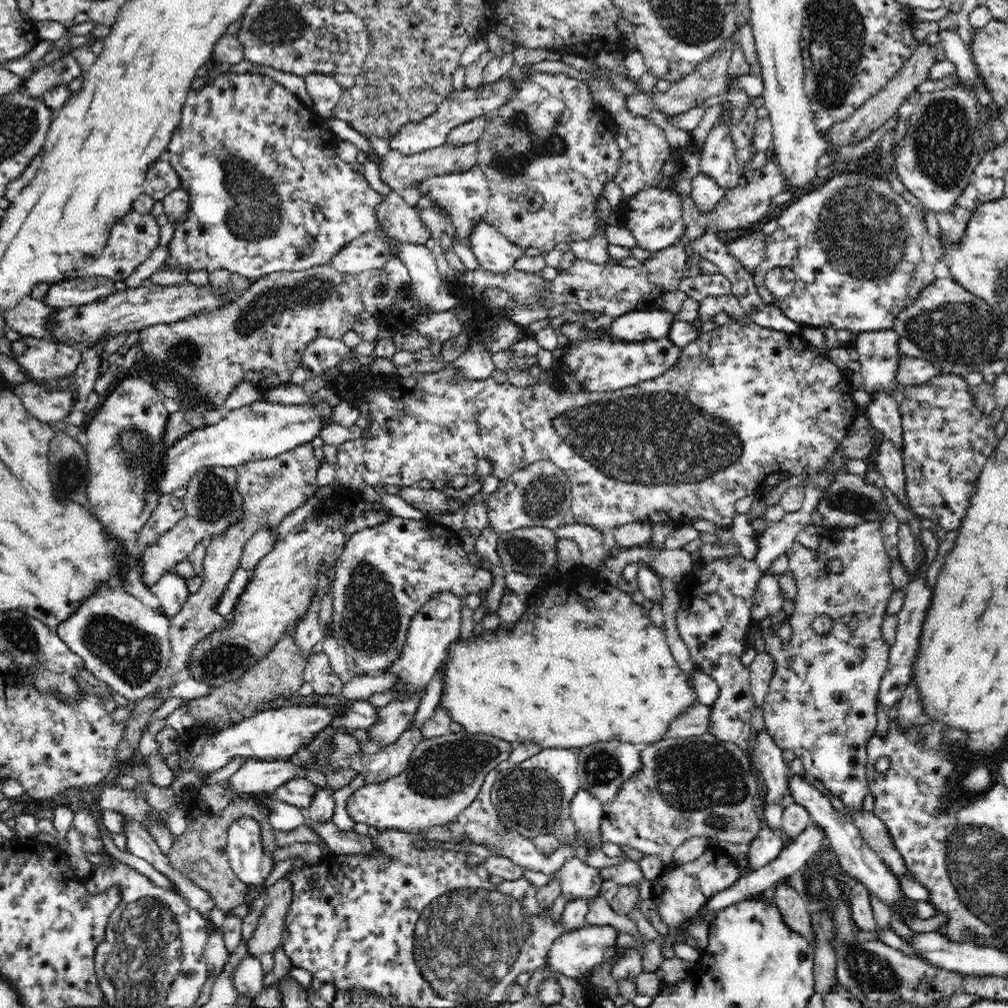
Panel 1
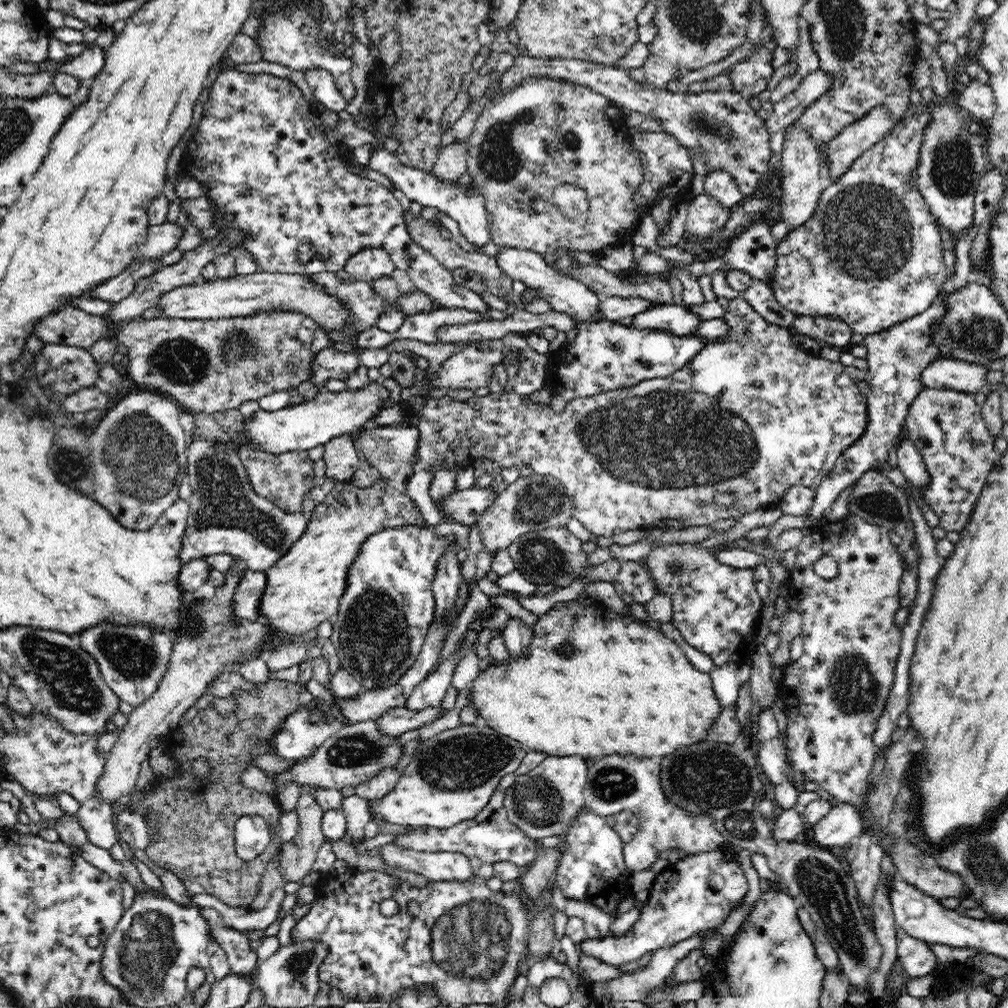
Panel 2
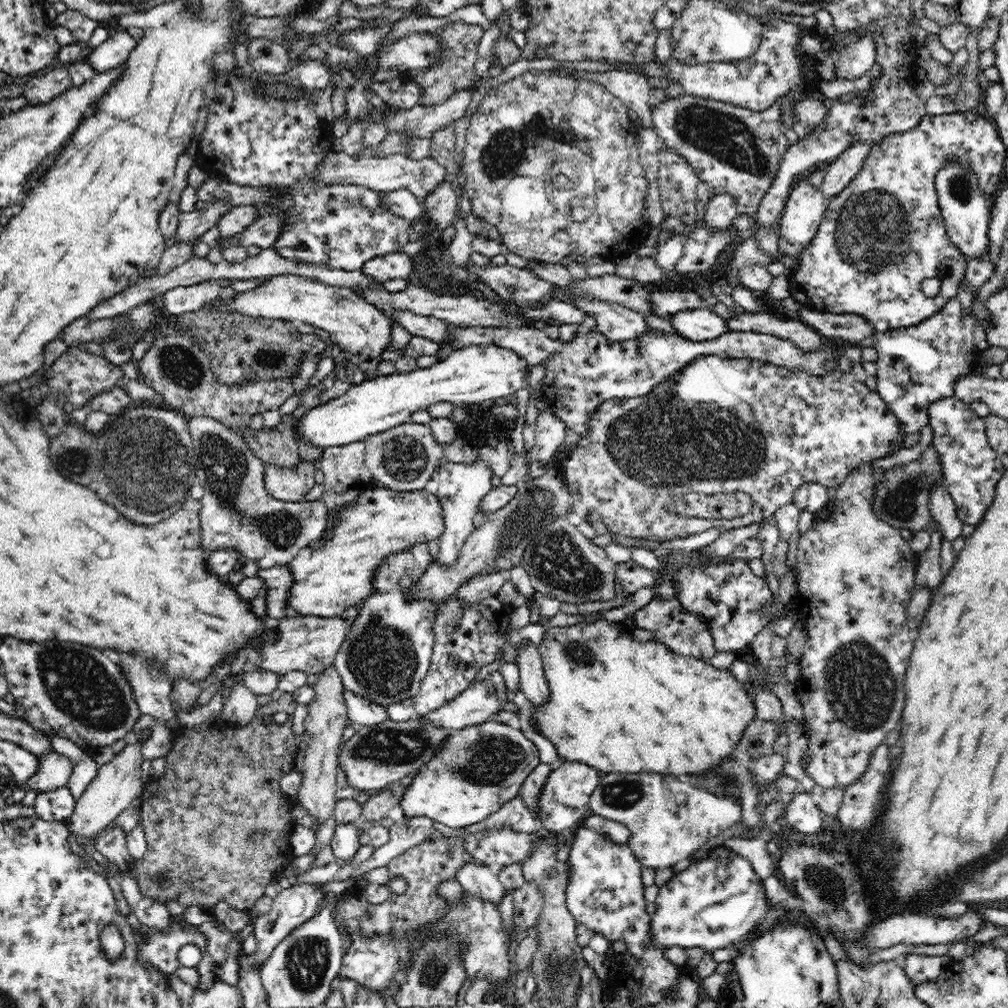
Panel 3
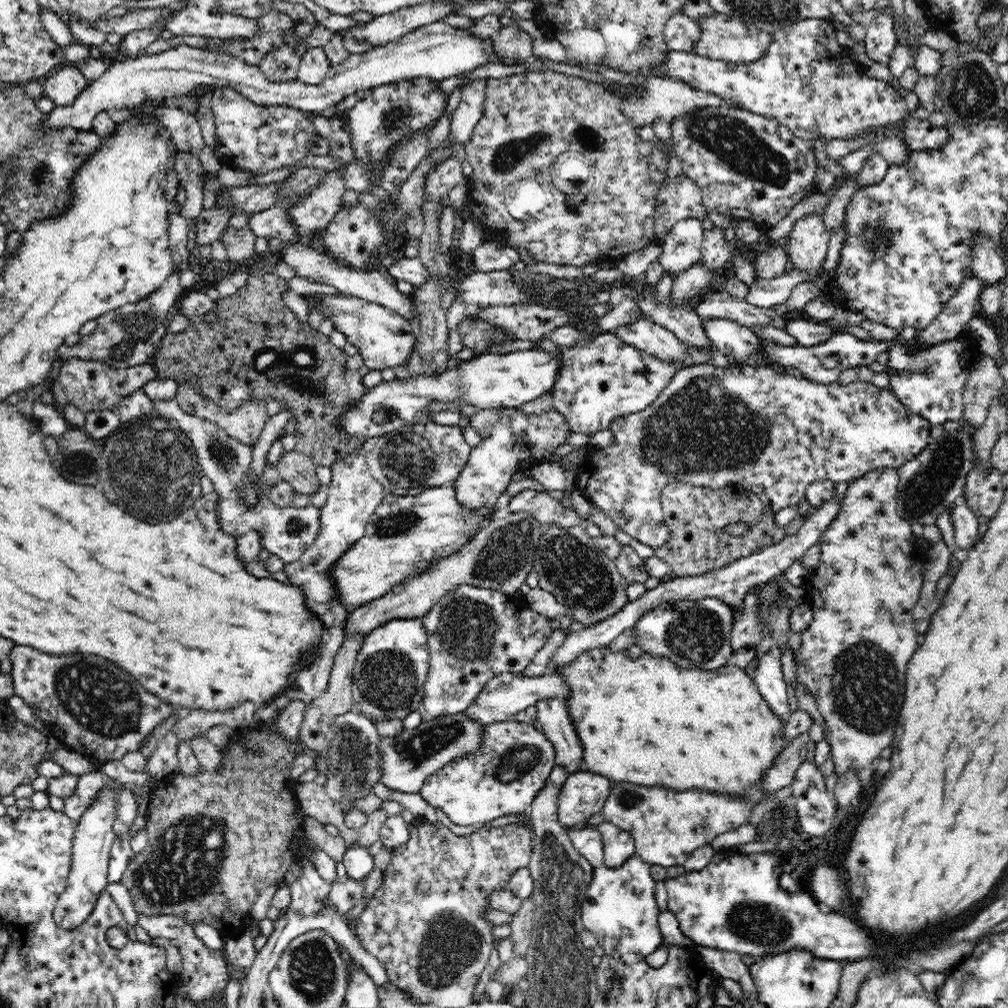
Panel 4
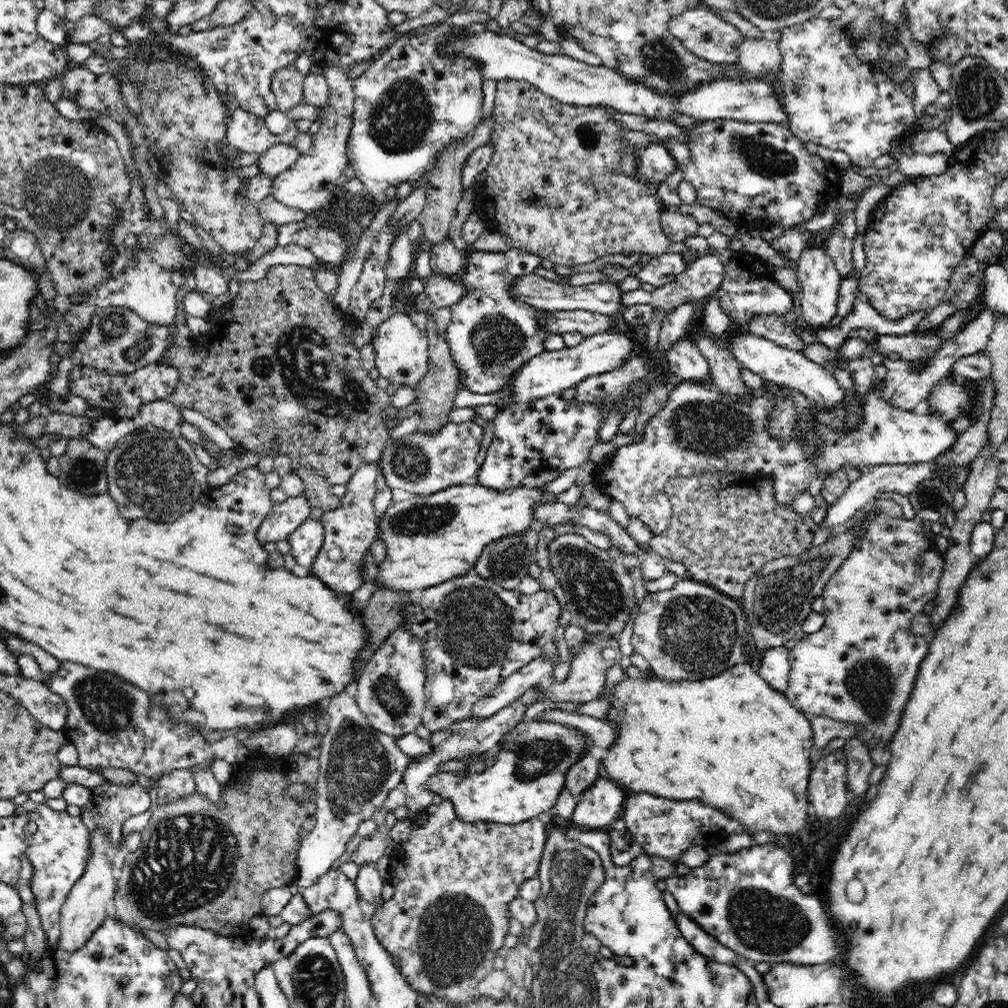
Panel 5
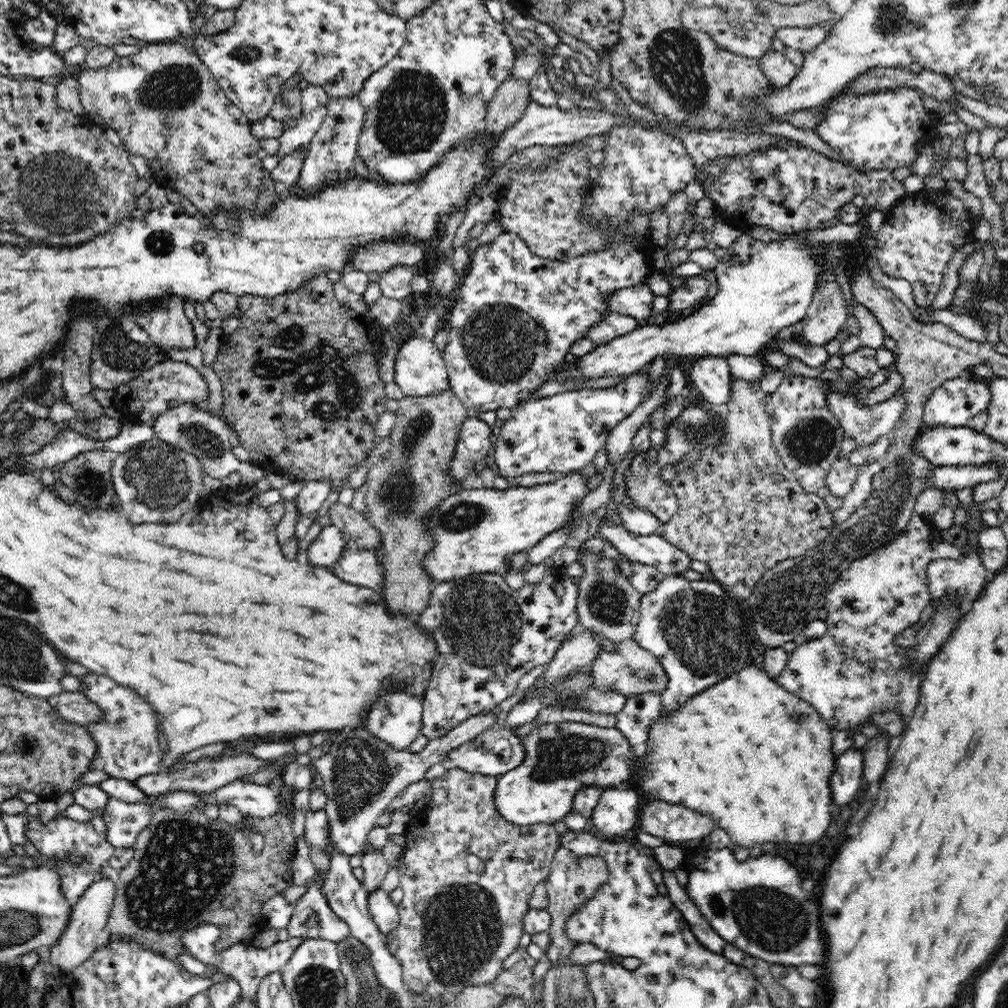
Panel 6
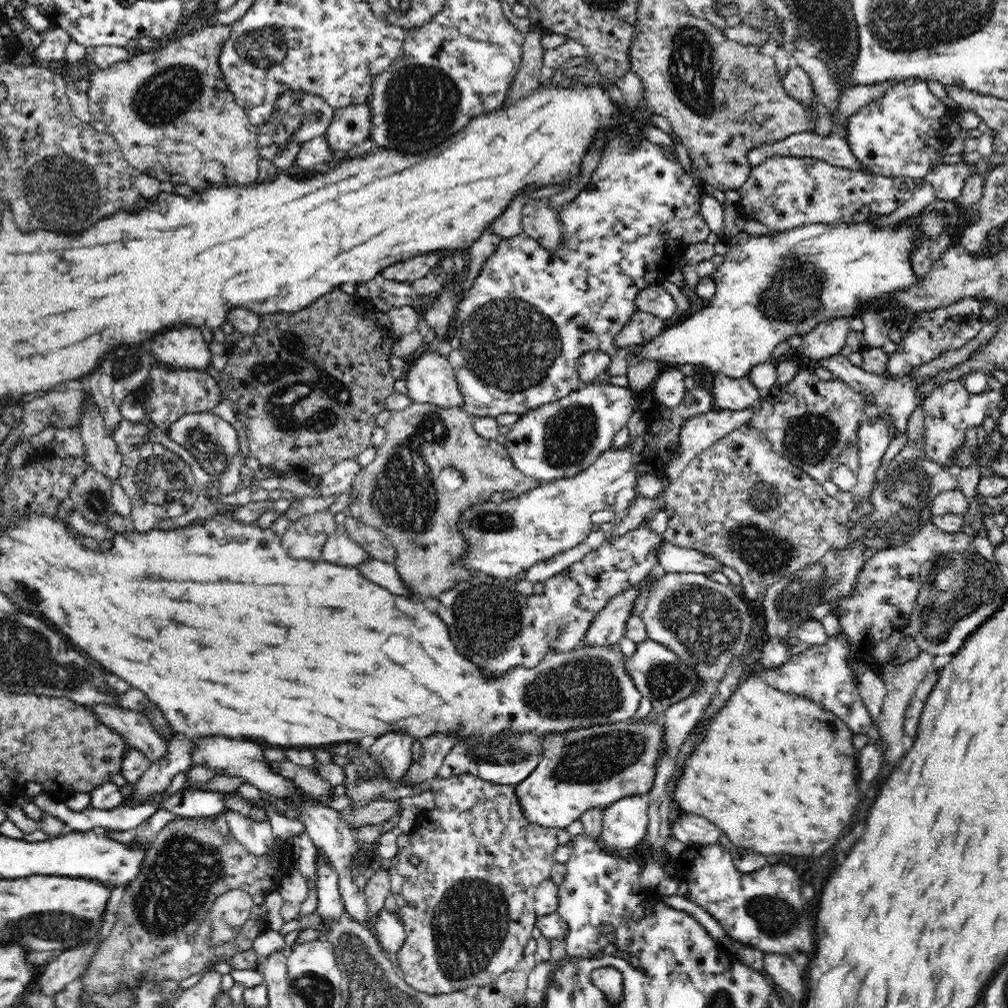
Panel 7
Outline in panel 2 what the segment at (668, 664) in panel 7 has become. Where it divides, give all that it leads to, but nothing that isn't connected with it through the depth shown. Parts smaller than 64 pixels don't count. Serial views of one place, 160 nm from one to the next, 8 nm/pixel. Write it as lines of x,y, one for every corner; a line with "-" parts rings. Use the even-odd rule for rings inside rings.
432,706
420,710
411,710
410,708
394,707
388,709
388,712
383,712
373,721
376,723
380,734
388,736
399,736
409,730
416,730
425,724
430,724
433,720
442,716
444,713
439,713
440,706

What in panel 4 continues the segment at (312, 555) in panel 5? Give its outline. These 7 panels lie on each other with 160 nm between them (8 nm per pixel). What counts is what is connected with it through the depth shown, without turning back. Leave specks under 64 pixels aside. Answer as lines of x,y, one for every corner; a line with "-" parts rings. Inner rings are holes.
154,400
155,411
170,423
176,423
192,441
196,451
201,474
210,478
214,491
220,494
218,517
222,522
222,529
236,537
244,536
252,530
257,530
261,536
261,548
270,554
276,554
284,564
296,562
307,552
307,548
318,536
320,510
310,505
306,508
288,506
278,508
269,498
268,484
262,479
259,482
260,504
256,508
246,508
241,501
241,486
248,484
246,474
252,464
253,445
247,445
229,436
216,424
196,416
186,414
175,400

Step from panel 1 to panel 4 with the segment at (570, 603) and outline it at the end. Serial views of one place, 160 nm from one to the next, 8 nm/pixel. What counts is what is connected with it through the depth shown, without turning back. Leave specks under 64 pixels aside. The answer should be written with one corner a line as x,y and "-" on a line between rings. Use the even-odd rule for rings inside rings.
603,646
584,651
572,662
562,668
554,669
553,672
561,674
567,682
567,686
569,686
569,697
566,700
567,709
584,749
583,768
617,783
632,783
645,787
666,787
673,791
700,789
701,791
722,794
738,794
738,796
746,794
744,797
756,802
758,798
762,800
762,796
764,796
764,792
754,790
756,782
760,782
760,787
762,787
762,780
766,778
766,774
762,774
762,772
768,772
774,766
775,758
779,755
779,752
783,751
788,743
791,743
791,740
783,740
781,737
784,718
776,716
771,711
770,704
760,696
759,688
755,681
750,679
750,675
734,665
728,664
726,667
720,667
714,671
706,671
700,668
688,669
676,665
668,658
656,658
656,656
646,652
642,653
640,657
632,659
624,651
612,652
609,647

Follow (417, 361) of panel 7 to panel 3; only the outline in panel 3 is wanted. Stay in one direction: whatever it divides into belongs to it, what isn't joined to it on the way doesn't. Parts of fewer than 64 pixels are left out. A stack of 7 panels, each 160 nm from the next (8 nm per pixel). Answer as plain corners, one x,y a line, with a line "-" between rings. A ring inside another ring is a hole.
285,274
269,276
258,287
236,292
235,299
225,300
227,308
243,312
246,316
260,316
270,320
288,320
289,323
306,322
326,331
331,342
348,351
355,367
363,373
376,369
383,360
383,352
391,344
392,318
374,304
360,298
352,289
327,285
310,278

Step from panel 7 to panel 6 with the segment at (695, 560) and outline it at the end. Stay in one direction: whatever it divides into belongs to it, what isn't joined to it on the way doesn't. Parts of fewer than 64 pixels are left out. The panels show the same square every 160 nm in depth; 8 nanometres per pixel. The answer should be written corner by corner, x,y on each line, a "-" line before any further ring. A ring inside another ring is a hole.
611,507
612,526
605,522
598,525
598,536
611,542
618,552
638,564
655,566
665,575
678,575
690,569
691,558
677,546
663,540
656,533
650,536
634,534
620,524
618,512

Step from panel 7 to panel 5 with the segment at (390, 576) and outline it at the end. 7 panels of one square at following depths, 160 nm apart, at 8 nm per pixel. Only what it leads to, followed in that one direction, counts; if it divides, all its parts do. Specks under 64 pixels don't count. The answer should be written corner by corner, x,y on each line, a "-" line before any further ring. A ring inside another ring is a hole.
376,463
360,465
345,484
346,494
340,498
340,508
323,512
323,546
311,564
310,576
318,576
328,588
336,592
351,594
363,582
363,560
377,538
377,524
374,520
374,499
376,498

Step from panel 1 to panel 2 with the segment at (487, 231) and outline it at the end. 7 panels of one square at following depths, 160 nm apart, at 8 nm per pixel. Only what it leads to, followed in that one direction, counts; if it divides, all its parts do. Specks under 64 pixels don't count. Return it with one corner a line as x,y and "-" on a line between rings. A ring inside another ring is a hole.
500,246
500,251
495,256
495,261
506,276
509,276
512,280
520,280
529,289
542,291
554,311
565,312
566,315
572,316
574,323
579,326
582,326
584,322
603,320
603,316
599,316
601,295
590,289
588,285
582,284
579,280
561,275
558,273
559,270
548,265
544,259
537,252
505,246

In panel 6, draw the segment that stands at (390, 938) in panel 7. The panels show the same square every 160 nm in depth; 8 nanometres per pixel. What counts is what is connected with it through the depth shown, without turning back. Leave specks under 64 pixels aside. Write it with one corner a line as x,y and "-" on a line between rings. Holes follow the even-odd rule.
382,888
373,890
368,895
368,909
373,922
380,929
380,934
387,934
394,930
400,923
400,916
396,904
388,897
388,893

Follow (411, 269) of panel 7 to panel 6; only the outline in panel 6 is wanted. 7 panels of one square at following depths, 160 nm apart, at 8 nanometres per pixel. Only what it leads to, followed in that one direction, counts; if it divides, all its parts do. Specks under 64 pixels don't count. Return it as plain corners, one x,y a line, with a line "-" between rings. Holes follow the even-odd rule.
404,241
404,244
364,243
352,255
353,268
364,272
380,274
396,265
406,265
412,269
424,258
424,249
419,244

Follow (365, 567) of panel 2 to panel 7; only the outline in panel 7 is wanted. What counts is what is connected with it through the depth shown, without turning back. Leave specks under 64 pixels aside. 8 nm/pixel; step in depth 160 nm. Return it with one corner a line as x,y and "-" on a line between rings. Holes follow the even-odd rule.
402,731
380,735
368,749
368,755
372,755
372,762
380,767
384,778
399,782
415,762
410,753
414,741
412,735

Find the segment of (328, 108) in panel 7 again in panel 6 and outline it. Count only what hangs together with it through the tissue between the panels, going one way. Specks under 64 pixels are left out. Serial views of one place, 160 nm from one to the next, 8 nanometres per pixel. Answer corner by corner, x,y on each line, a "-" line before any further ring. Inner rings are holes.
308,85
301,91
301,114
296,126
290,127
280,136
280,152
275,156
267,155
262,162
265,170
276,168
281,160
299,146
310,144
327,113
328,93
322,87

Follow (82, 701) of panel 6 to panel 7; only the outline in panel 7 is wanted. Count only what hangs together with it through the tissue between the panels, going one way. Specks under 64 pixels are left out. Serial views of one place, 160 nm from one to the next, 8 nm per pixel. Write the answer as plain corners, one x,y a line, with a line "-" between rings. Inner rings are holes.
106,703
86,707
93,710
108,728
119,732
128,744
144,753
150,759
150,764
166,754
166,740
152,728
144,713

